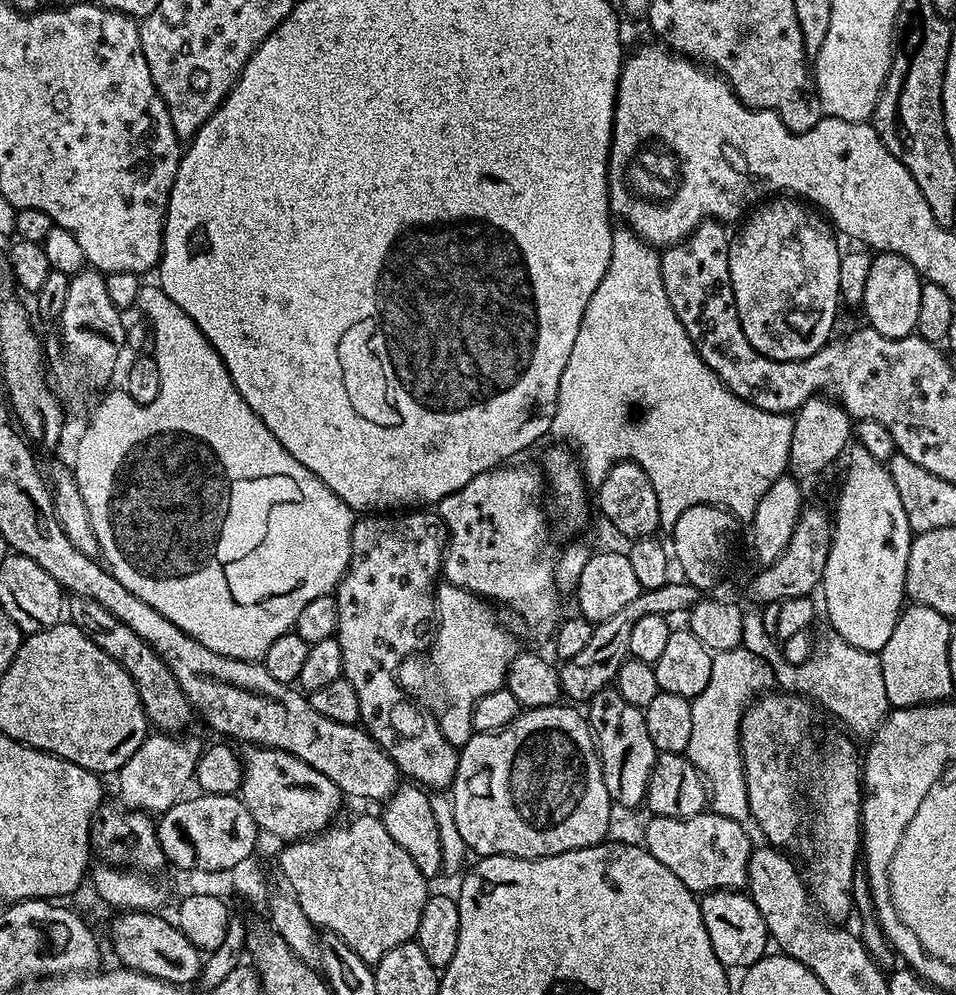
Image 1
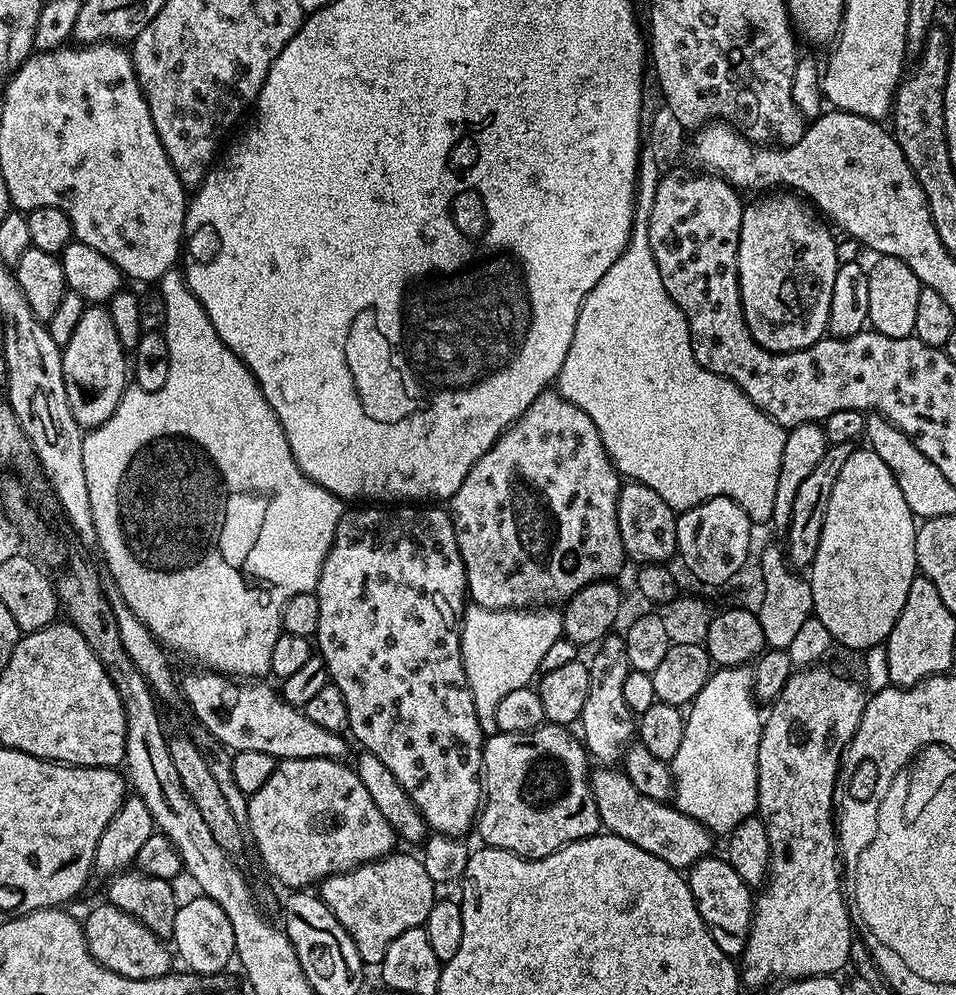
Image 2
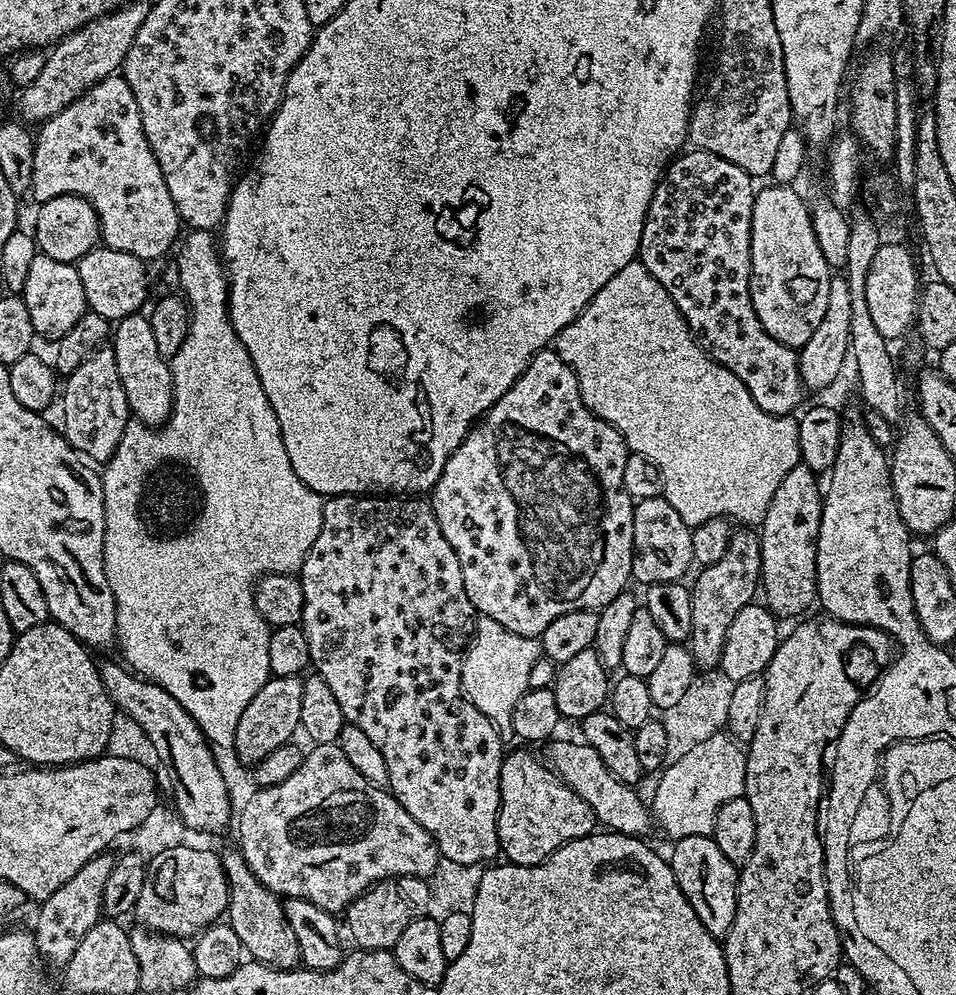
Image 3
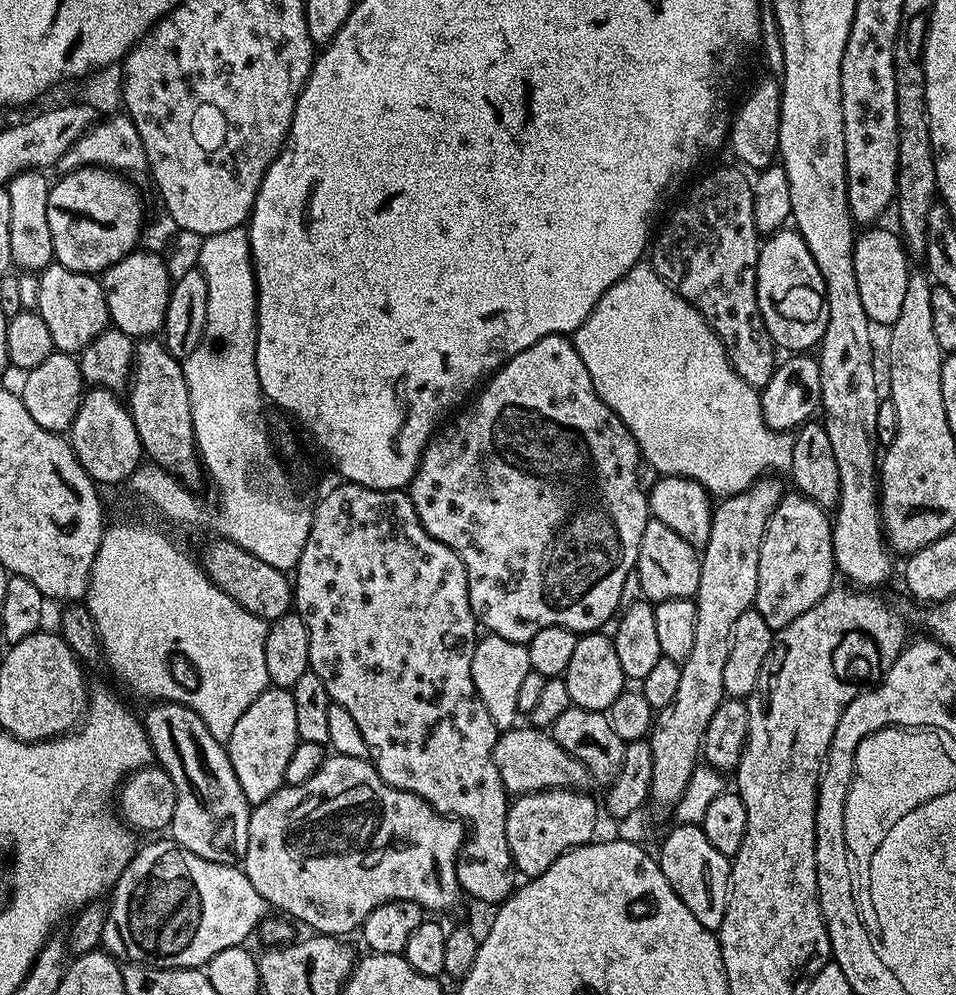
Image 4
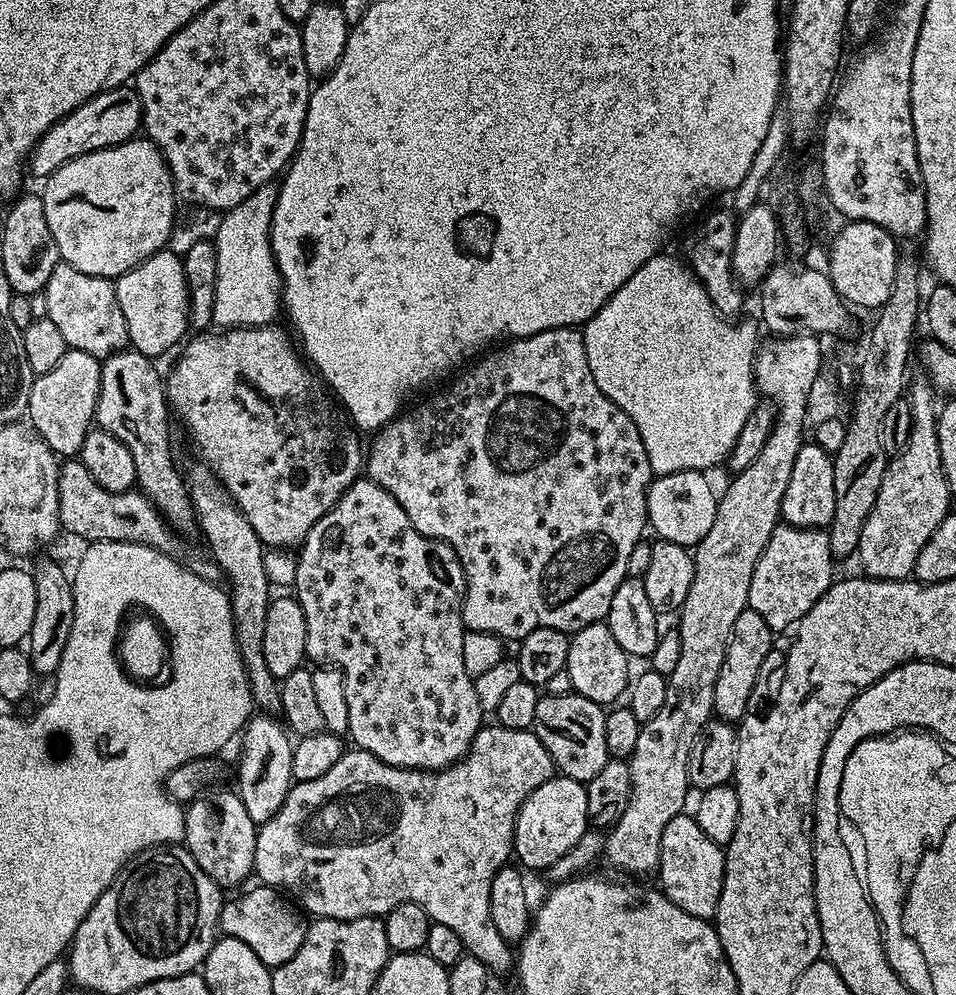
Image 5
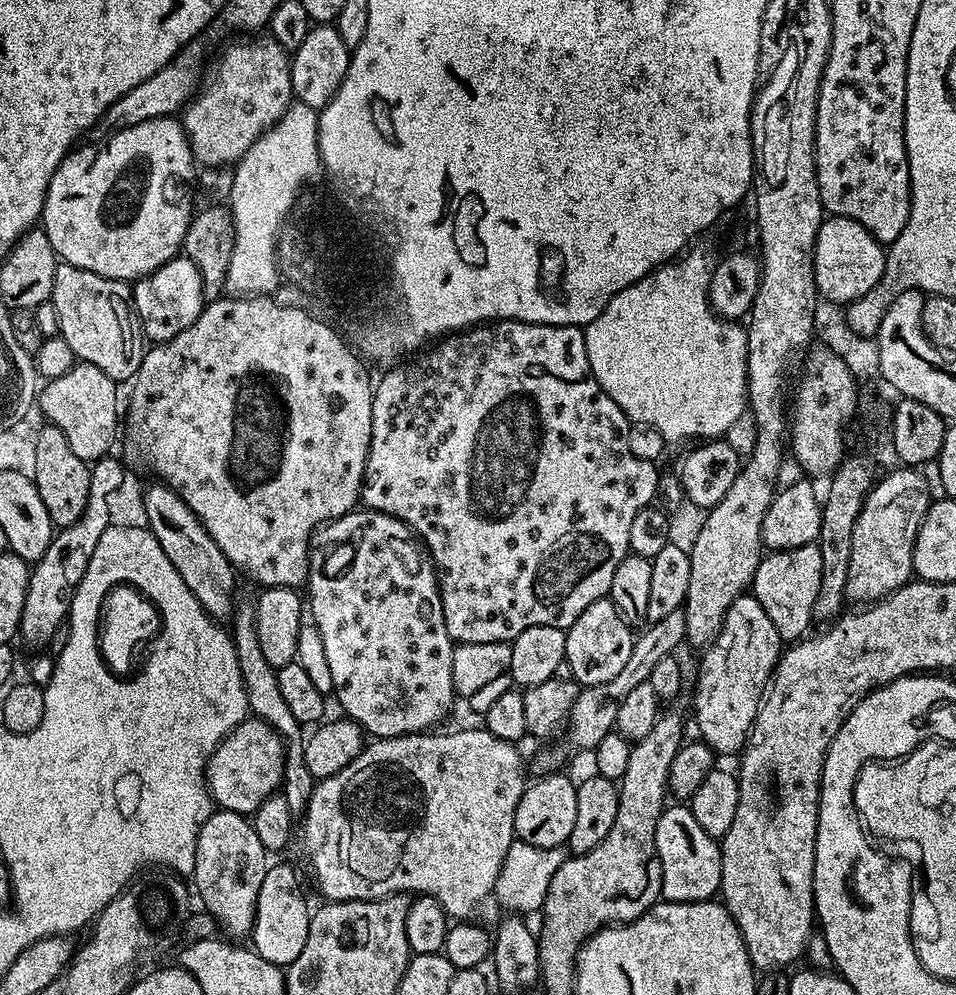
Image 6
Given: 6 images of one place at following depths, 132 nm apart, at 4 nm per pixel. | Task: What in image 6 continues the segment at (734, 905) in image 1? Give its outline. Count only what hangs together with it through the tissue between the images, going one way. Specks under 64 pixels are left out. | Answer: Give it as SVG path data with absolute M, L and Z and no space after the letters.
M665 807L658 818L656 849L662 866L662 886L660 895L665 901L674 904L689 904L699 900L713 899L720 891L722 862L719 843L698 826L691 807Z

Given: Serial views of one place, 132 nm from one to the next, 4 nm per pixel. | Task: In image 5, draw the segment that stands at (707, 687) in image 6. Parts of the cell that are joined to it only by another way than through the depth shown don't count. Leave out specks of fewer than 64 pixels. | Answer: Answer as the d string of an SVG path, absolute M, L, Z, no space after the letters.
M750 607L744 608L742 614L738 614L738 619L734 621L726 658L722 662L722 670L714 686L714 712L719 719L729 722L739 722L744 719L748 709L748 699L752 697L752 691L758 682L758 674L762 670L762 662L773 643L774 633L770 626L766 626L762 614L758 614Z

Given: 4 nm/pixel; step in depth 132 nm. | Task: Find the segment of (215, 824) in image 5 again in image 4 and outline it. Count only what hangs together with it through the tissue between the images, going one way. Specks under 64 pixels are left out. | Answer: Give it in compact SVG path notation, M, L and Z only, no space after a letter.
M156 702L151 707L142 716L144 732L152 743L155 763L170 774L176 791L171 839L210 862L235 865L243 861L252 808L242 794L242 786L238 786L238 778L234 778L227 747L214 739L206 730L206 722L192 708L167 702Z

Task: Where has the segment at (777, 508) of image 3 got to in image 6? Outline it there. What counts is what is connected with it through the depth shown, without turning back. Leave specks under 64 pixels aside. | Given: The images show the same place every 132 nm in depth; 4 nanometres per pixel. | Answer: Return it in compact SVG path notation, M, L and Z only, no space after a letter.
M816 543L798 546L792 550L768 552L761 559L750 585L751 595L766 610L766 618L774 622L781 641L795 642L814 624L812 611L814 598L818 598L818 586L822 583L822 554Z

